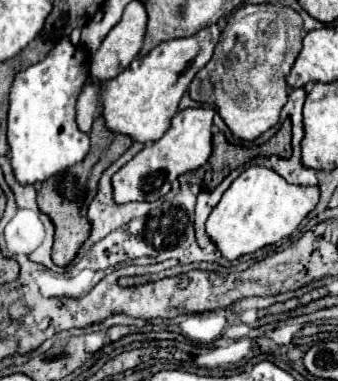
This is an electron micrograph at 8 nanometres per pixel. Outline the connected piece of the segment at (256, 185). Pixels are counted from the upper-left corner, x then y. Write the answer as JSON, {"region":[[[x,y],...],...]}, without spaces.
{"region":[[[251,166],[227,188],[221,202],[211,212],[205,230],[223,258],[237,260],[239,256],[253,254],[263,246],[289,238],[301,220],[317,206],[317,202],[319,188],[293,186],[269,168]]]}

